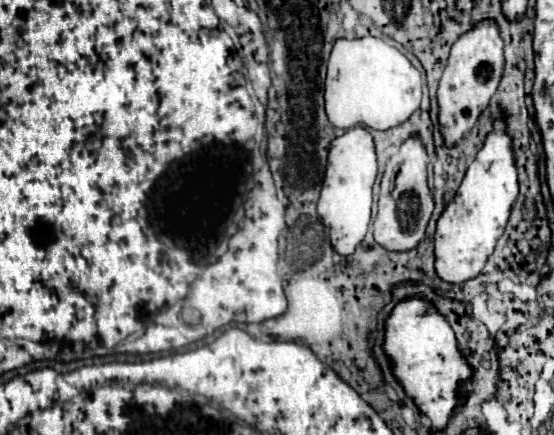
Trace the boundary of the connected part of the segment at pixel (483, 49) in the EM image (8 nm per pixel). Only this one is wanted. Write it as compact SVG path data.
M485 20L473 30L463 34L451 48L451 56L443 70L437 104L439 104L439 130L445 146L455 146L477 122L481 112L489 106L503 74L503 40L499 36L497 24Z

